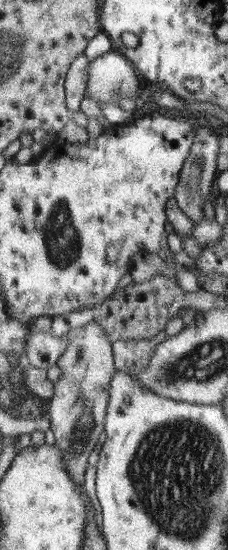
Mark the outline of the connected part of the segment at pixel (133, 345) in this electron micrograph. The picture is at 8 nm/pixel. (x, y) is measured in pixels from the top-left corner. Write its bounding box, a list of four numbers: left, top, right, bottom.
[113,331,168,376]

